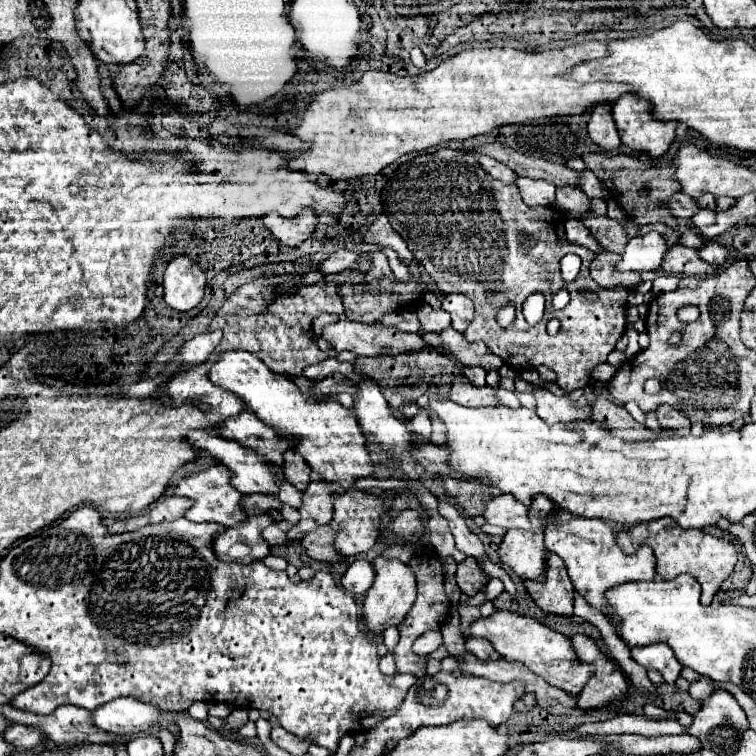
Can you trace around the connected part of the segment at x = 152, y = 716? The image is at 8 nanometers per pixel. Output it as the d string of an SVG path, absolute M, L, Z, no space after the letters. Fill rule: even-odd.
M116 698L94 710L98 728L114 734L140 734L160 724L160 710L136 698Z

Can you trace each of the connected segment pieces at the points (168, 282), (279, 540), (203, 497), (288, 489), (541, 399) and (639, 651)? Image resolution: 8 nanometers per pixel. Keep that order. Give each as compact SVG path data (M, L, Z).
M174 256L164 272L164 300L170 308L186 312L200 304L206 276L190 256Z
M274 522L274 524L270 524L270 526L262 532L264 540L266 540L268 544L272 544L272 546L290 544L290 540L286 538L286 530L288 530L286 524L288 524L288 522Z
M216 464L198 474L192 474L190 478L180 480L178 486L174 486L174 492L178 496L186 496L194 500L194 506L186 512L186 518L192 522L218 522L226 528L236 528L236 524L242 524L248 518L248 514L240 504L242 494L236 492L236 488L232 488L230 478L232 476L228 476L228 468L224 468L222 464Z
M274 466L274 472L280 478L281 491L278 494L279 500L294 509L299 509L302 506L302 492L284 479L283 469L281 467Z
M538 388L532 392L538 400L536 414L546 422L562 422L562 424L574 424L576 420L590 420L588 412L588 400L584 396L572 400L566 396L556 396L550 390Z
M650 644L644 648L632 648L632 658L644 668L656 668L662 672L666 682L676 682L684 666L676 660L672 648L668 644Z

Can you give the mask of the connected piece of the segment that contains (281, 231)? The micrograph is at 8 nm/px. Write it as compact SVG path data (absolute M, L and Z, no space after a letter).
M304 210L298 218L284 218L278 214L264 216L264 226L286 246L300 246L318 226L318 214L312 210Z

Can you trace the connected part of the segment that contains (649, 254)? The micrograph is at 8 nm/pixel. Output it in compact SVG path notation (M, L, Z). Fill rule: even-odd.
M650 232L646 236L636 236L628 242L622 260L616 264L616 270L634 270L634 272L644 272L644 270L658 270L664 252L668 250L666 240L658 232Z

